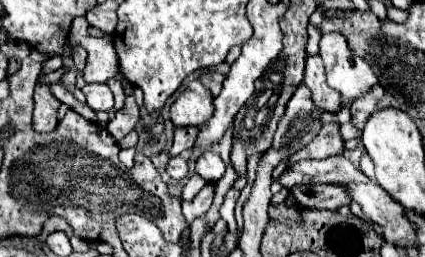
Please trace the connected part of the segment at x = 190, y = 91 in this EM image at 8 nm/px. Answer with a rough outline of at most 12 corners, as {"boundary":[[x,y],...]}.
{"boundary":[[191,81],[171,105],[175,127],[201,127],[213,95]]}

